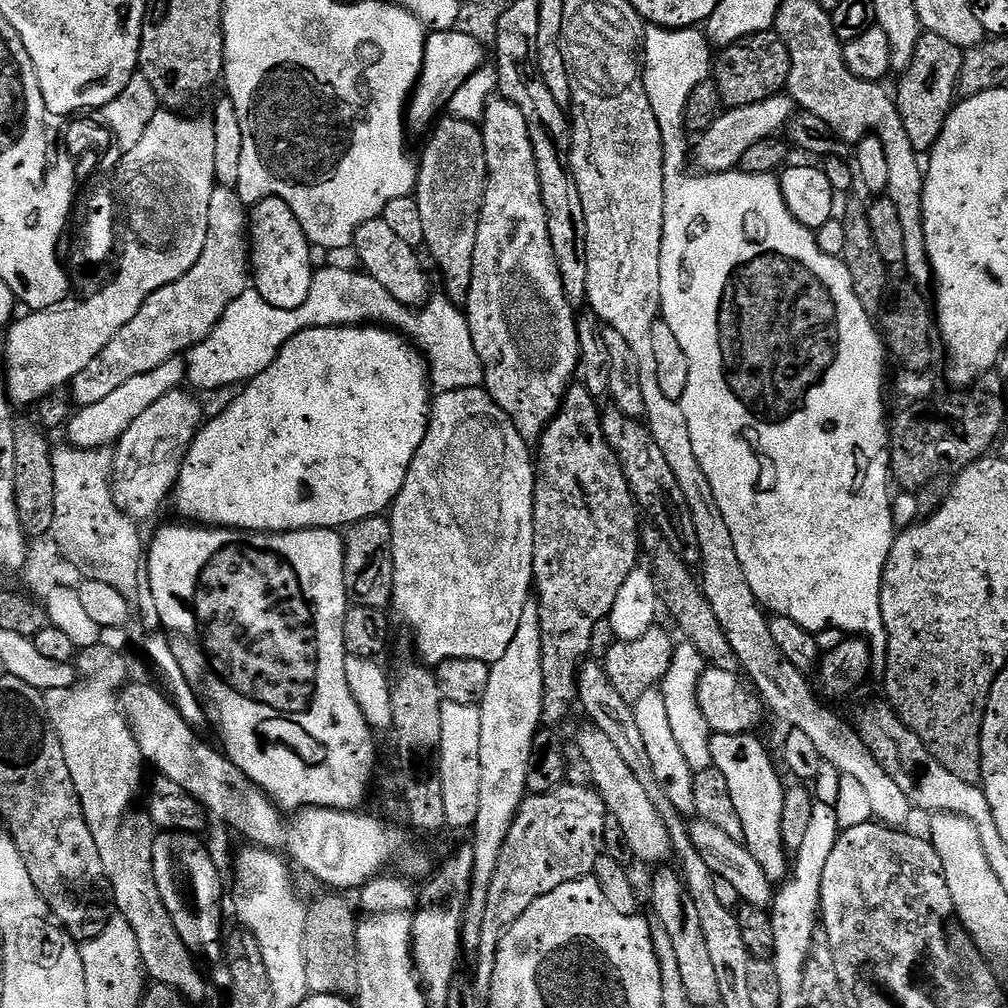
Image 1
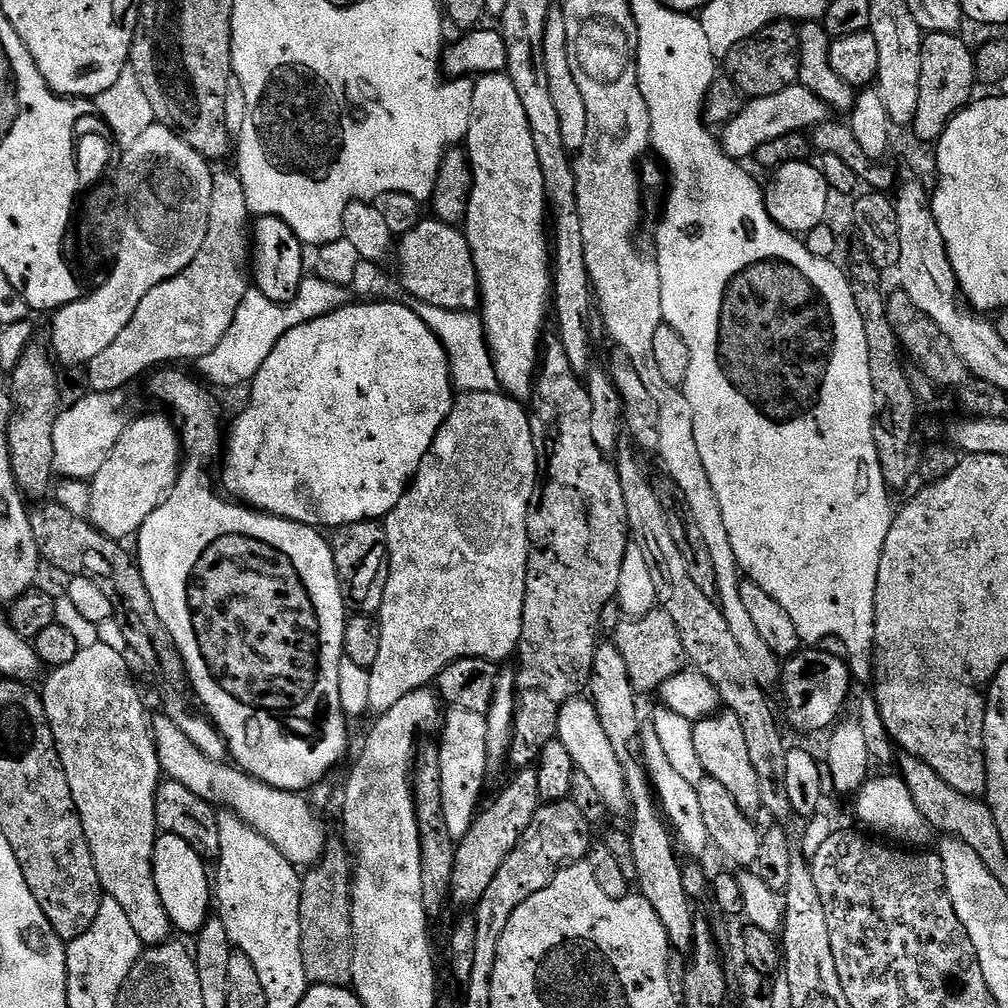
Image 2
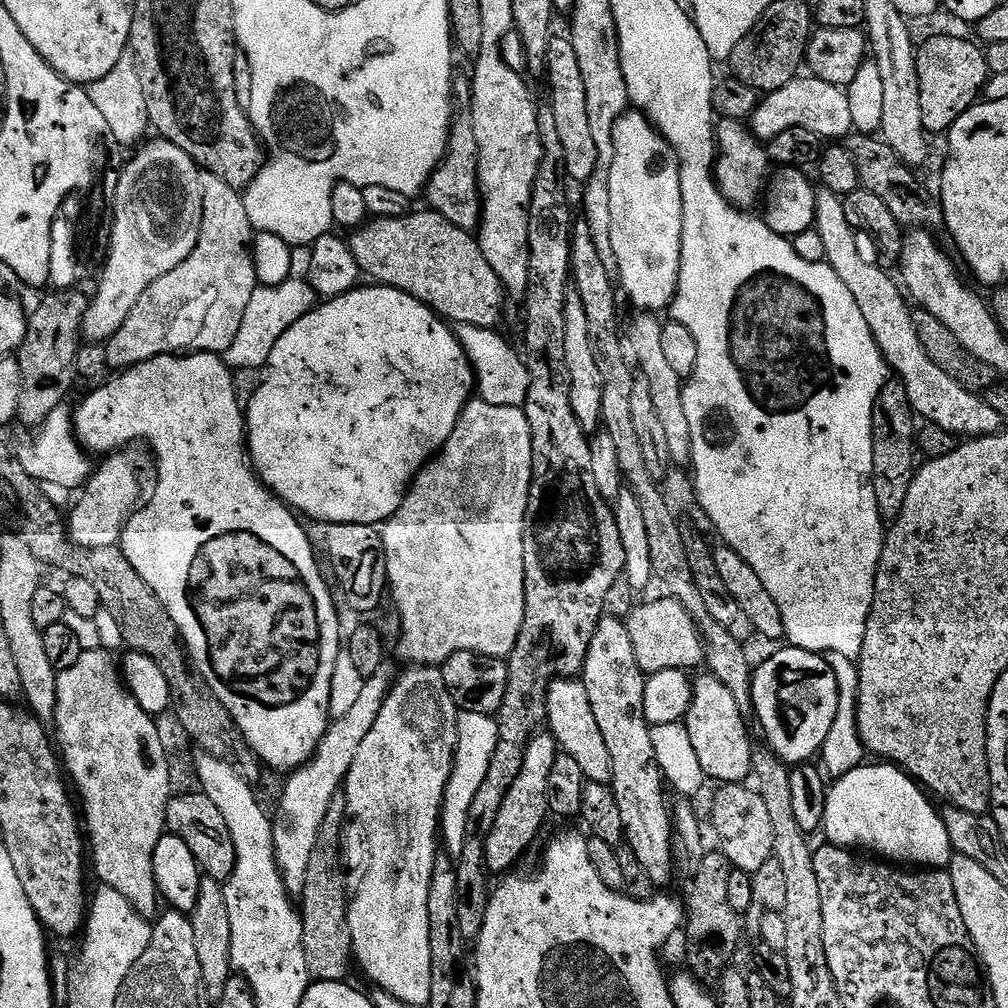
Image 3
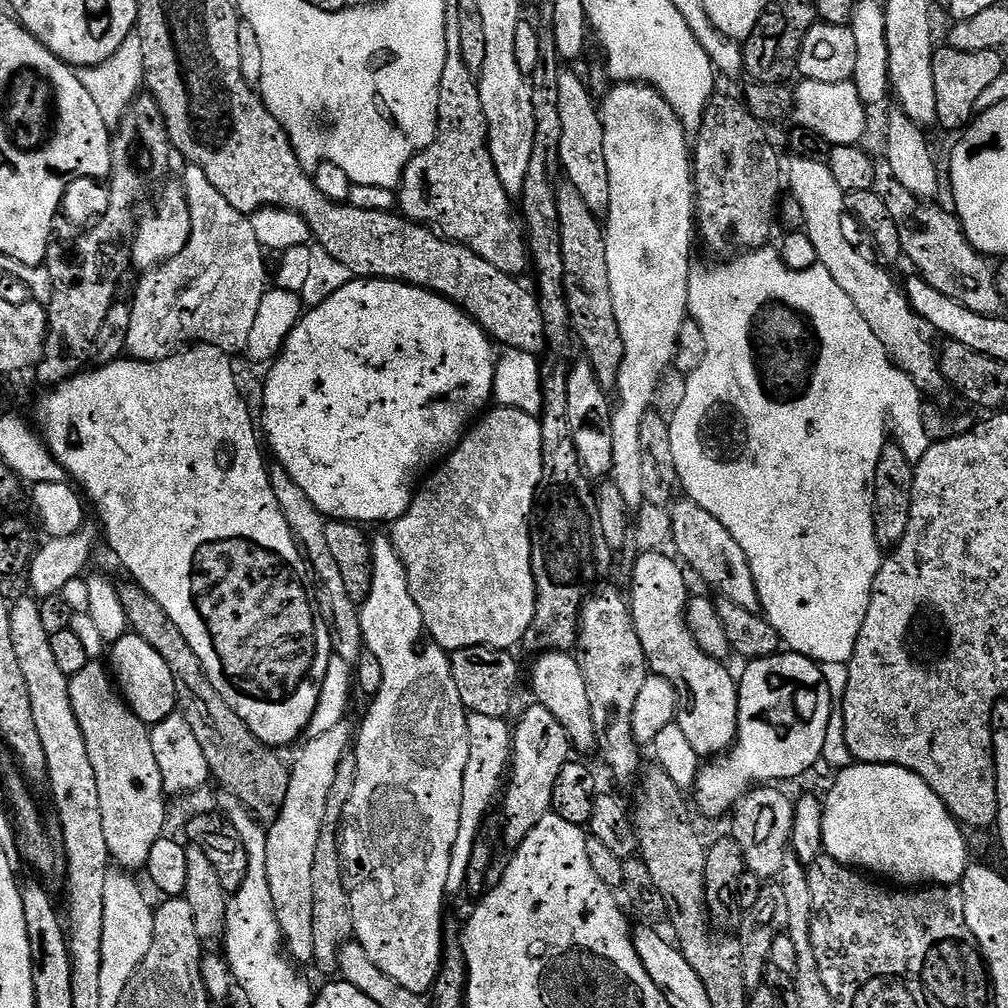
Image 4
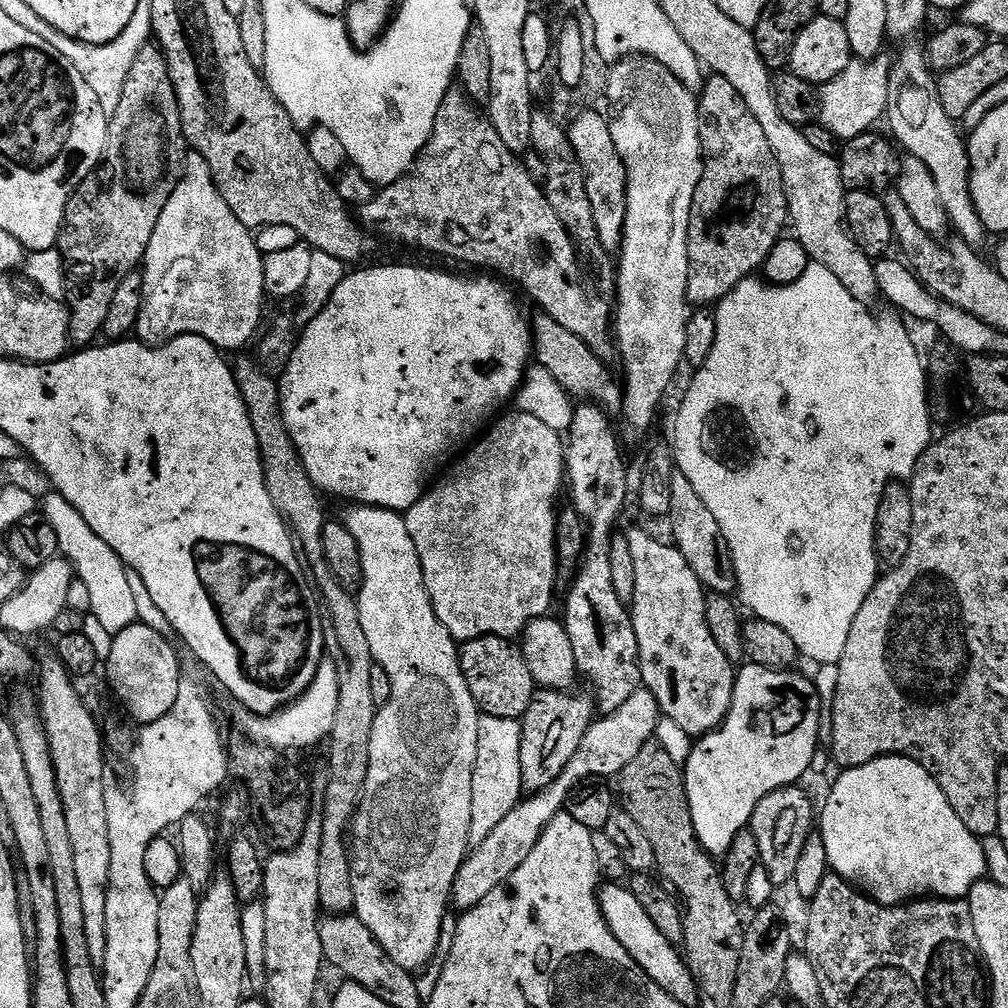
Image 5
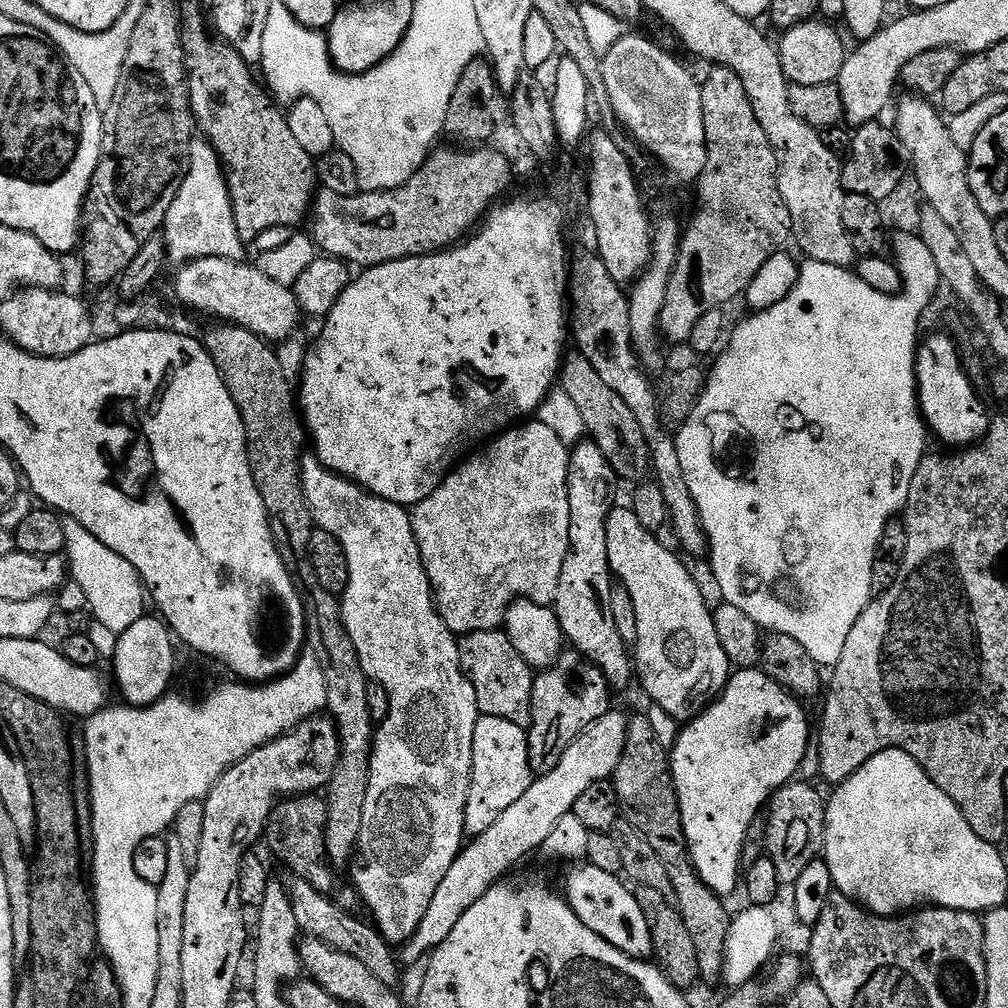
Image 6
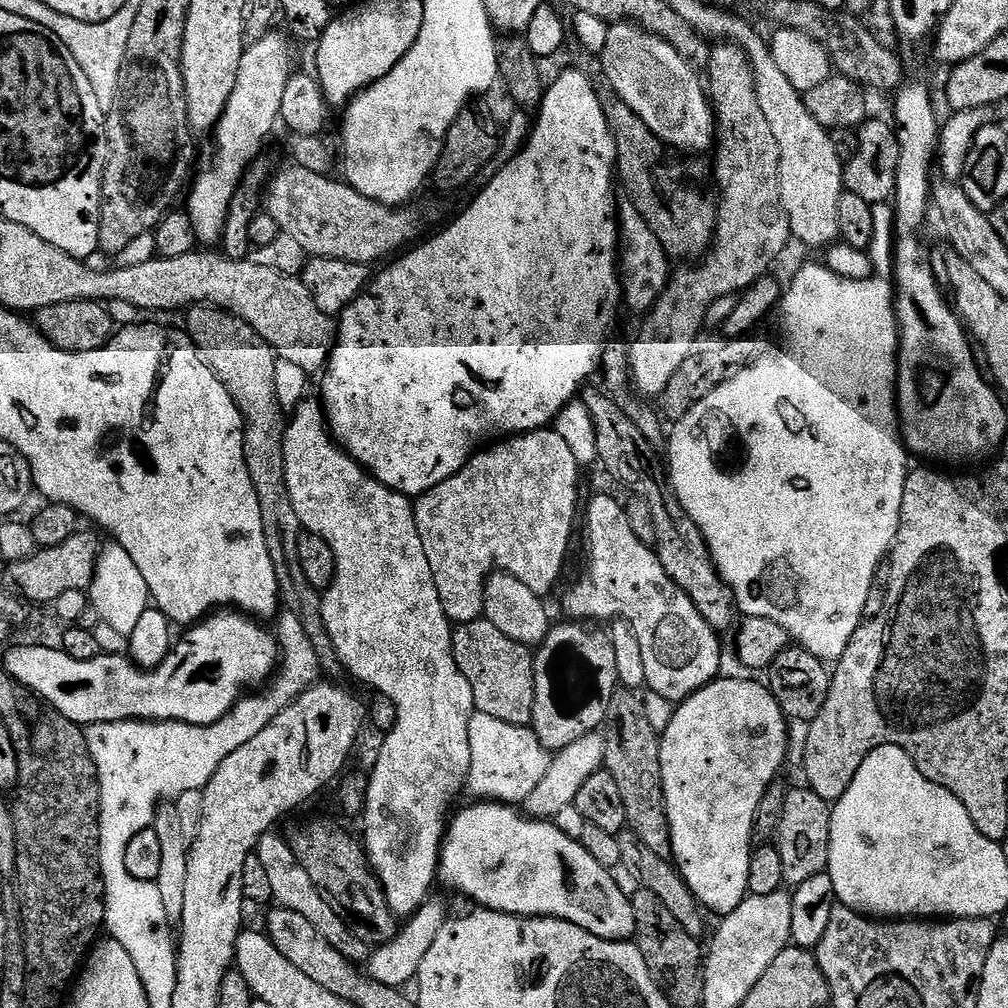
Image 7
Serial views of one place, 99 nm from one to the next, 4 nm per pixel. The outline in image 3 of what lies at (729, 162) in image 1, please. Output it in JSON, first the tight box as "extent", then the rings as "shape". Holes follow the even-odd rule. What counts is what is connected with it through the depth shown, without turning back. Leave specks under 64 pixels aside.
{"extent":[750,74,853,142],"shape":[[[801,74],[795,80],[786,82],[782,90],[767,93],[757,103],[750,117],[750,127],[756,139],[761,142],[773,140],[778,134],[782,134],[782,130],[795,128],[814,130],[814,134],[821,138],[836,142],[853,131],[850,98],[843,88],[830,82],[822,82],[817,76]]]}

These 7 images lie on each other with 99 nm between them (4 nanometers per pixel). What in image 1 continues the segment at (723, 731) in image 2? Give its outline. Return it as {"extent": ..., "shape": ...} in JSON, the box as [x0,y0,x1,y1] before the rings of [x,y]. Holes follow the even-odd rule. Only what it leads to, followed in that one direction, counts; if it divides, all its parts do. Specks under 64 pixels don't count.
{"extent":[710,732,790,882],"shape":[[[747,732],[738,734],[718,733],[710,742],[710,758],[712,767],[716,768],[722,778],[726,778],[726,787],[730,790],[730,798],[734,802],[734,810],[738,810],[738,818],[742,821],[743,845],[773,882],[780,882],[789,875],[790,856],[782,842],[780,819],[782,818],[782,802],[784,801],[785,781],[780,781],[768,752],[756,734]]]}

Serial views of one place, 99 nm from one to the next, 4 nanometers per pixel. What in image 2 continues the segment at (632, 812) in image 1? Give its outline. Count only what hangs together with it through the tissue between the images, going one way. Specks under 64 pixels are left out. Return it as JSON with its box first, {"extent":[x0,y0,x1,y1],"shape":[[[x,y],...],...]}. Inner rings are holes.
{"extent":[556,698,632,817],"shape":[[[577,698],[562,706],[556,735],[576,763],[576,771],[586,774],[594,785],[594,791],[602,798],[609,817],[627,817],[631,813],[632,803],[626,790],[624,764],[618,762],[618,754],[614,754],[614,746],[610,746],[610,738],[606,738],[606,730],[602,730],[602,718],[598,718],[598,710],[591,699]]]}

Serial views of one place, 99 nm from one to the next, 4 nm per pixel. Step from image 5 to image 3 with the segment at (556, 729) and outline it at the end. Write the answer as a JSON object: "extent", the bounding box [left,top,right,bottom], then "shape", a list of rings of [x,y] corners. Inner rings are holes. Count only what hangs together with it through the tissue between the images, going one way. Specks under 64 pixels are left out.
{"extent":[486,730,557,873],"shape":[[[547,730],[537,732],[526,746],[526,758],[522,758],[522,770],[514,781],[514,786],[510,786],[510,794],[506,794],[505,800],[502,801],[502,810],[498,810],[498,818],[494,821],[494,830],[490,830],[490,838],[486,838],[489,873],[511,873],[515,869],[512,867],[523,858],[524,851],[535,842],[544,819],[549,819],[546,786],[550,783],[550,769],[554,767],[557,751],[556,739]]]}

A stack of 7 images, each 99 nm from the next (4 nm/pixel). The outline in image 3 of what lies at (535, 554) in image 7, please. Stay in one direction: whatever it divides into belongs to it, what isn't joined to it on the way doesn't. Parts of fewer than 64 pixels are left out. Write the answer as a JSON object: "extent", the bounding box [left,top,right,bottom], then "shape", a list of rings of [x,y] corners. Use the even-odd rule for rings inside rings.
{"extent":[380,399,533,666],"shape":[[[469,399],[454,426],[454,434],[450,434],[450,438],[441,446],[439,452],[416,475],[412,487],[404,496],[402,506],[398,506],[396,513],[384,521],[380,528],[380,537],[386,550],[387,591],[390,593],[390,600],[396,603],[396,612],[400,615],[400,656],[404,660],[409,660],[409,665],[443,666],[451,656],[459,652],[477,652],[501,658],[512,655],[524,621],[524,523],[532,485],[533,458],[530,422],[523,408],[490,406],[490,402],[485,400]]]}

